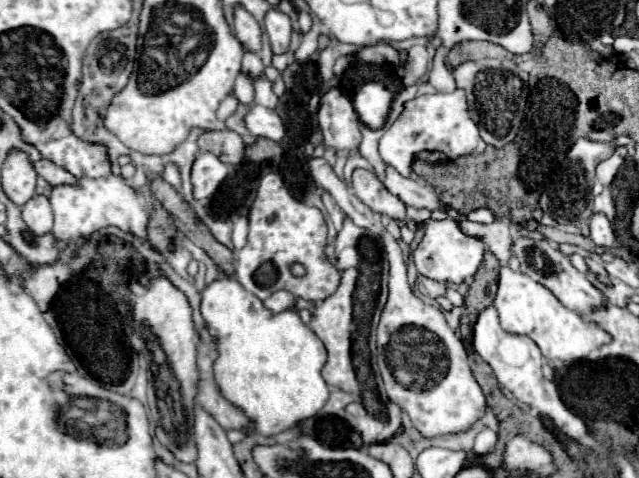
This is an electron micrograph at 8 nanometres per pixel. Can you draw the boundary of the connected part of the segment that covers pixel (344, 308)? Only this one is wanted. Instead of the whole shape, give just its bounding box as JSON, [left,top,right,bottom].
[310,269,360,393]

